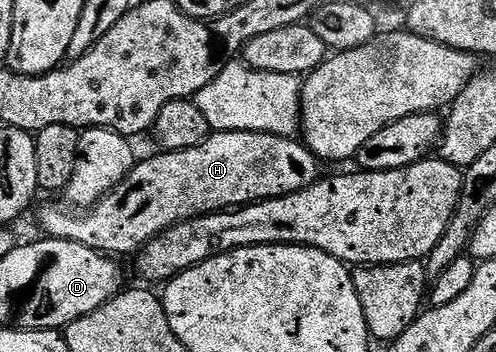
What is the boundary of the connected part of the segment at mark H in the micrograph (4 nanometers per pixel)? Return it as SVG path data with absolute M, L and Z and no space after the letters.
M211 133L199 146L187 150L158 152L155 153L155 158L150 158L147 162L139 161L124 181L119 182L109 194L83 213L86 214L83 218L69 218L66 214L58 214L56 207L46 206L38 222L46 229L44 231L49 237L67 238L70 242L79 242L107 256L119 256L118 254L134 256L157 234L163 234L177 222L186 222L189 218L197 218L200 214L240 208L250 203L306 190L311 183L317 181L320 162L313 151L302 148L296 156L296 164L289 164L288 161L276 158L270 153L266 142L267 139L260 134Z

